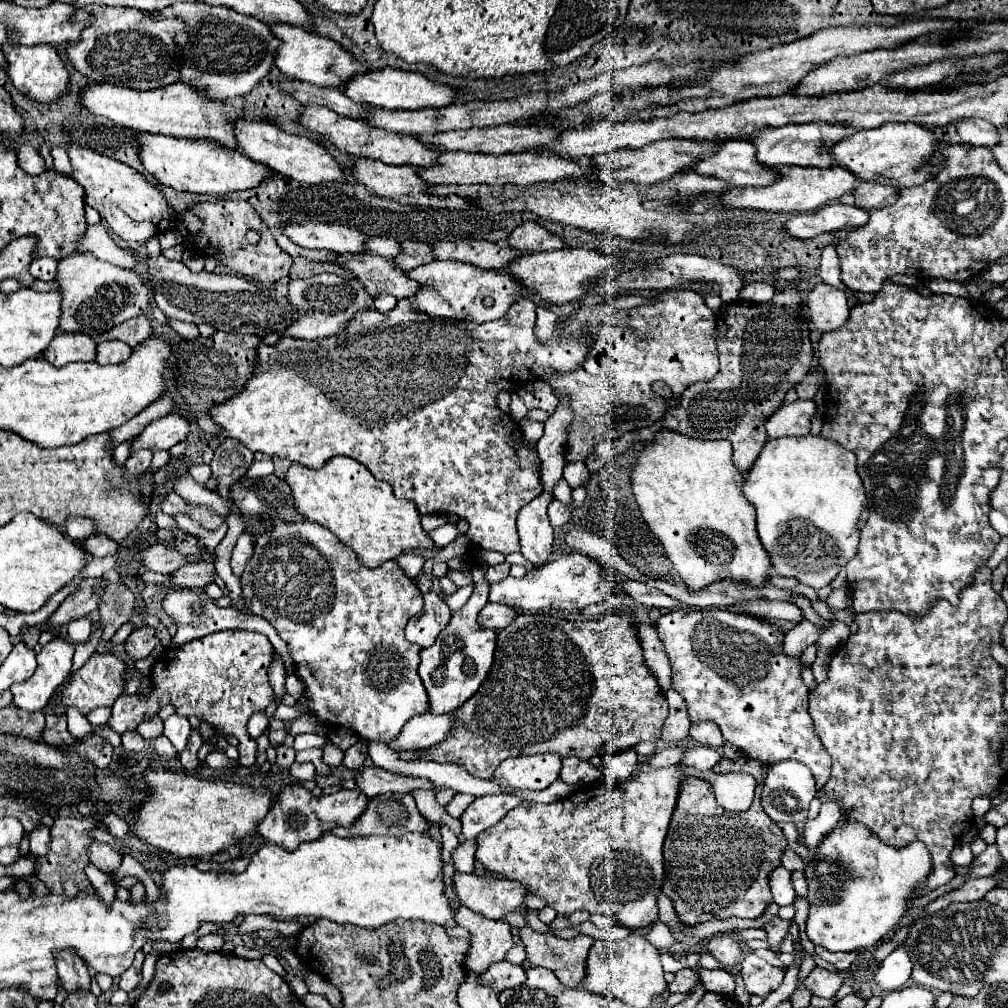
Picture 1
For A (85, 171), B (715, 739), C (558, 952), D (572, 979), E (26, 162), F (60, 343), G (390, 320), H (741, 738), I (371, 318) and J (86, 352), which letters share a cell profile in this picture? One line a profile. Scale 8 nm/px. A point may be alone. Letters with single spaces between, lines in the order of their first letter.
A
B
C D
E
F J
G I
H

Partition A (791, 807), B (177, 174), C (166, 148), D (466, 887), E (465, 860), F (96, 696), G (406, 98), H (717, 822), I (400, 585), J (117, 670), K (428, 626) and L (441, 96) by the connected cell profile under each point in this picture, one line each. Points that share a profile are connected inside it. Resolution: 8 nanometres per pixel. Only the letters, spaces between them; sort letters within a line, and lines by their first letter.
A
B C
D
E
F J
G L
H
I
K

